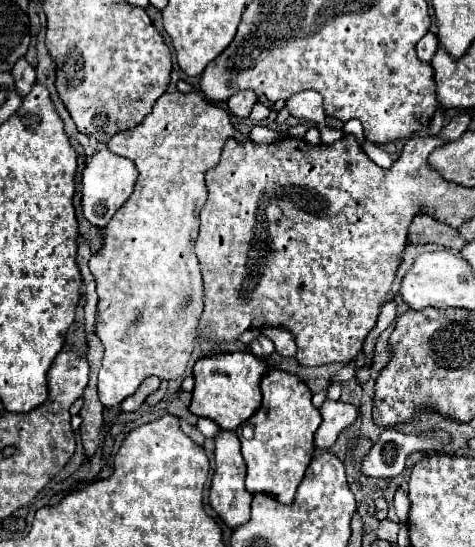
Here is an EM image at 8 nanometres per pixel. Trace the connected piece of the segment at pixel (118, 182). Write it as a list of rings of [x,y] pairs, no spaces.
[[[108,148],[98,150],[84,166],[82,170],[82,178],[80,178],[80,190],[82,190],[82,210],[84,210],[84,218],[102,228],[110,222],[110,218],[116,214],[116,210],[130,198],[134,182],[136,182],[138,170],[134,166],[132,160],[124,158],[124,156],[116,156],[112,154]]]

